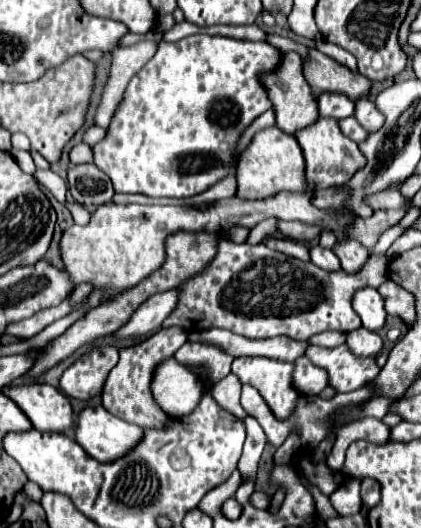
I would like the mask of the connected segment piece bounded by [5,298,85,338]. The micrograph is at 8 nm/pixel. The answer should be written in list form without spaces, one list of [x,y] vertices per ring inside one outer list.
[[[67,298],[67,300],[63,300],[63,304],[59,304],[57,308],[47,308],[47,312],[37,312],[35,316],[31,316],[31,318],[27,318],[27,320],[23,320],[23,322],[13,322],[13,324],[9,324],[9,326],[5,328],[5,334],[9,334],[9,336],[19,336],[19,338],[31,338],[31,336],[39,334],[39,332],[41,332],[45,326],[49,326],[51,322],[55,322],[55,320],[67,316],[69,312],[81,308],[83,304],[85,304],[85,302],[81,302],[81,304],[77,304],[77,306],[71,306],[71,304],[69,304],[69,298]]]

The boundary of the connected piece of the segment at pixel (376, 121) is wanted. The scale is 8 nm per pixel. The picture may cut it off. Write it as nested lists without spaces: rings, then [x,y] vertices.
[[[367,98],[355,100],[355,118],[367,132],[375,132],[375,128],[381,128],[383,124],[383,114]]]

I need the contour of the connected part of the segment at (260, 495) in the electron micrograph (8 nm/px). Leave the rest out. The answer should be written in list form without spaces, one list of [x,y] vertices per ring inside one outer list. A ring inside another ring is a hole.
[[[253,492],[253,496],[251,496],[251,504],[255,506],[255,508],[261,508],[261,510],[269,510],[271,508],[271,496],[269,494],[265,494],[265,492]]]

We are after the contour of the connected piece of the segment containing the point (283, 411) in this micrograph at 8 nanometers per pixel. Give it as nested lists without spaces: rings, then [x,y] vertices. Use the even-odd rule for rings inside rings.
[[[241,356],[233,360],[233,374],[239,376],[243,384],[251,384],[259,390],[275,416],[279,420],[287,418],[297,404],[297,390],[291,386],[291,362],[259,358],[259,356]]]

